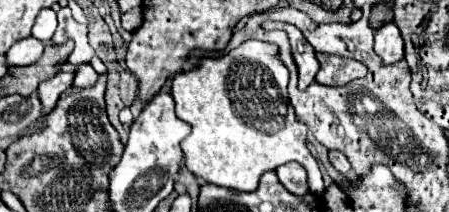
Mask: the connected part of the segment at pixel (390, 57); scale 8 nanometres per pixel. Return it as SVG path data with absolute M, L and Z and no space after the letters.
M385 23L375 31L375 53L387 65L403 59L403 37L395 23Z

